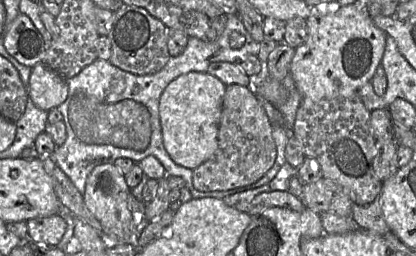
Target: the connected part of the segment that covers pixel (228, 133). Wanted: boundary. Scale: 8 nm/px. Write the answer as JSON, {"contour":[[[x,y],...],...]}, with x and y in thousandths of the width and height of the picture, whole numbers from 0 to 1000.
{"contour":[[[575,328],[543,336],[526,484],[522,582],[514,602],[464,664],[464,727],[476,746],[546,746],[603,723],[627,699],[659,645],[666,586],[656,535],[656,488],[601,344]]]}

